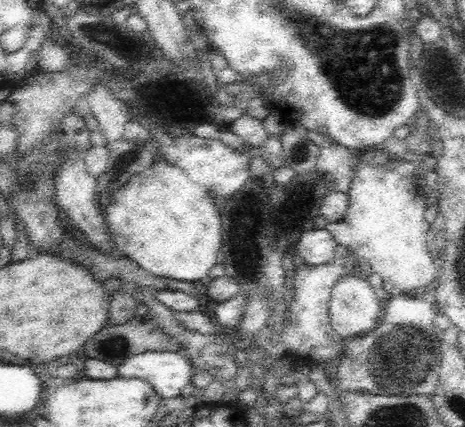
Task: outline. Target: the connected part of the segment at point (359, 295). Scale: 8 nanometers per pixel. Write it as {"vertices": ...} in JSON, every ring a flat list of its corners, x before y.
{"vertices":[[353,275,342,276,333,285,329,310,330,323,342,339,348,341,377,328,381,323,385,302,379,298,379,294,380,292,375,290,367,279]]}

